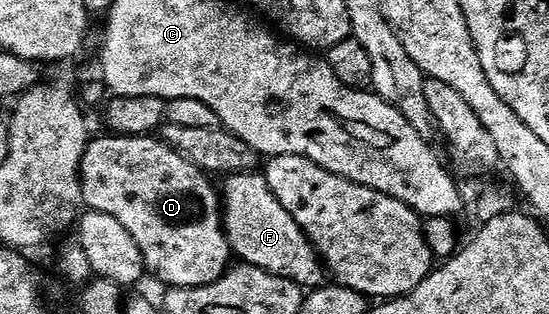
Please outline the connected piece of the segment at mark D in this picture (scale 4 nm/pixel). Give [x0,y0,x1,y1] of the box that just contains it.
[78,133,232,287]

